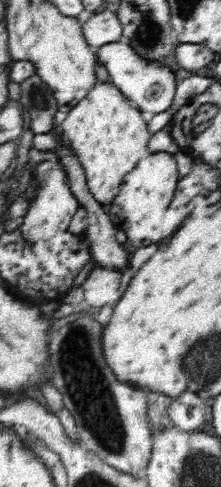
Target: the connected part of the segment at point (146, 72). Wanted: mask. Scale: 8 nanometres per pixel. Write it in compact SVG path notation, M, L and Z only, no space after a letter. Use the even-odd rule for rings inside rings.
M122 38L101 45L95 51L95 57L96 63L105 66L115 87L132 101L133 108L141 113L155 116L169 110L173 103L173 97L175 97L177 83L175 83L175 75L171 69L165 67L163 63L147 62L147 59L141 58Z

